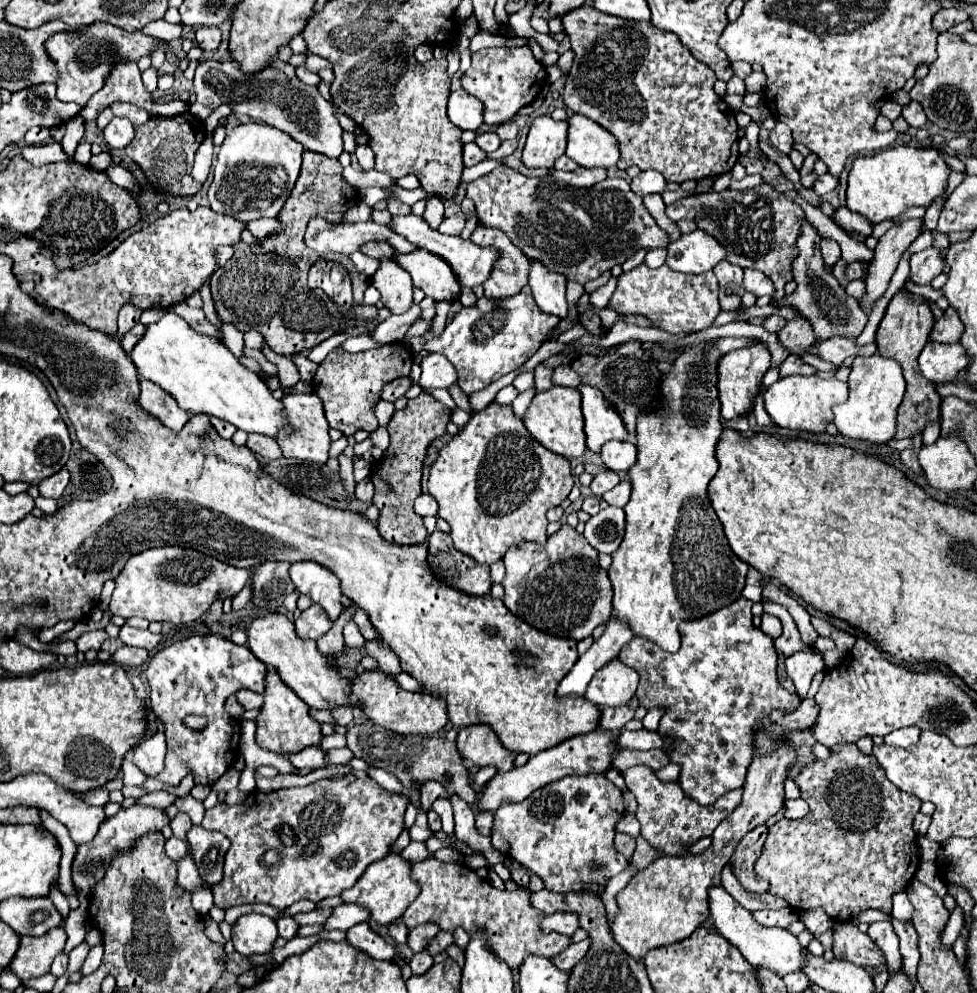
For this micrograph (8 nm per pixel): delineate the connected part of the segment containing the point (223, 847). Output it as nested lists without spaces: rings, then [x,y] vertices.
[[[199,825],[199,827],[191,827],[191,831],[187,833],[187,843],[203,883],[207,887],[221,883],[223,857],[229,849],[229,839],[217,831],[207,831]]]

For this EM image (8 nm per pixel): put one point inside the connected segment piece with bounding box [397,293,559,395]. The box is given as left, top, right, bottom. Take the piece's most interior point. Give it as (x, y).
(494, 337)

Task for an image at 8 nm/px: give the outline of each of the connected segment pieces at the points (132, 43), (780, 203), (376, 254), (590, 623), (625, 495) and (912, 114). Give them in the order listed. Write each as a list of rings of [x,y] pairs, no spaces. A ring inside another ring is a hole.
[[[93,23],[87,27],[87,33],[57,33],[55,37],[51,37],[51,41],[47,41],[47,51],[51,53],[51,59],[59,69],[57,99],[73,101],[83,107],[89,97],[99,91],[99,85],[103,85],[103,77],[107,75],[107,69],[111,69],[111,61],[115,61],[115,57],[131,57],[131,61],[137,61],[141,55],[149,55],[155,45],[169,51],[169,45],[161,39],[143,35],[141,31],[127,33],[107,23]],[[99,49],[111,53],[111,57],[99,57]]]
[[[771,183],[747,191],[723,191],[689,195],[673,205],[667,205],[667,217],[673,221],[693,219],[705,233],[715,237],[727,251],[727,261],[739,267],[763,271],[783,297],[783,287],[793,279],[791,263],[797,257],[797,237],[801,235],[805,211],[791,199],[777,191]]]
[[[369,241],[367,245],[361,247],[361,253],[365,253],[367,257],[373,257],[373,259],[383,259],[383,257],[393,257],[395,255],[395,249],[387,243],[387,241]]]
[[[563,525],[555,535],[547,539],[545,545],[537,545],[537,543],[515,545],[503,557],[505,579],[501,581],[501,585],[505,589],[505,595],[503,595],[505,607],[519,619],[527,621],[535,629],[545,631],[549,635],[569,637],[575,641],[589,637],[597,625],[607,623],[607,619],[611,617],[611,609],[613,609],[611,581],[607,577],[607,571],[597,563],[597,557],[599,555],[595,553],[595,549],[591,549],[587,539],[569,525]]]
[[[627,479],[621,481],[619,485],[615,485],[611,491],[603,493],[603,501],[607,501],[609,505],[615,505],[615,507],[625,507],[629,497],[631,497],[631,483]]]
[[[911,101],[909,105],[905,105],[901,115],[903,115],[903,119],[907,121],[909,127],[921,127],[921,125],[927,123],[927,117],[923,113],[923,107],[917,101]]]

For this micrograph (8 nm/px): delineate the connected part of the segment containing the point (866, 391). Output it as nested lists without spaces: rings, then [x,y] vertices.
[[[871,355],[857,357],[851,363],[851,373],[847,379],[849,399],[833,407],[833,423],[843,437],[863,439],[869,443],[887,443],[897,431],[897,407],[905,393],[905,379],[899,363]]]

